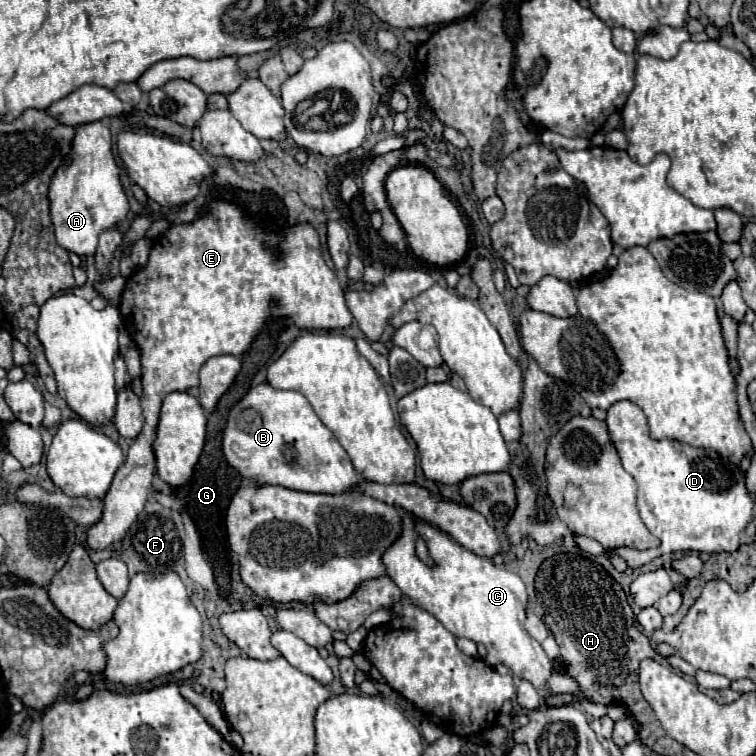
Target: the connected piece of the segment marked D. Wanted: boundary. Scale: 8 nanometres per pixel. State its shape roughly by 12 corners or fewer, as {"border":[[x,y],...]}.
{"border":[[606,425],[660,555],[734,553],[754,499],[712,449]]}

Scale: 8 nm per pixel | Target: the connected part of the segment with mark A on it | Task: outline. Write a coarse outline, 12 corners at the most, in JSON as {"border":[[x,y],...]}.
{"border":[[76,127],[48,189],[56,241],[94,255],[128,213],[110,129]]}

